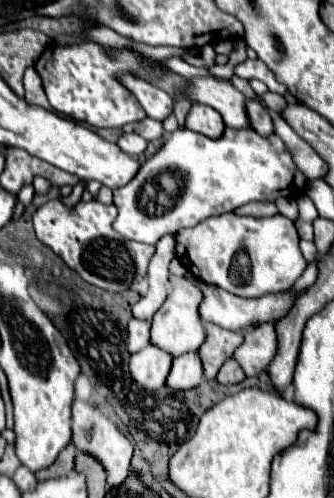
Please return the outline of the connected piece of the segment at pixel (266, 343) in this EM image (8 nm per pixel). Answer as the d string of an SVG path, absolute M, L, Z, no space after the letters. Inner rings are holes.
M263 323L245 334L245 340L235 350L233 358L239 360L239 366L243 368L245 376L255 376L267 368L267 364L275 356L275 350L277 340L274 326L271 323Z

